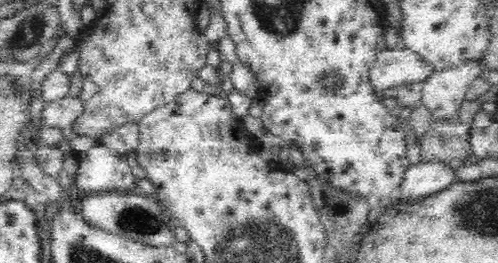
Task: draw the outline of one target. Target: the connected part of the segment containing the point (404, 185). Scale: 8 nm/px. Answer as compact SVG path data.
M430 159L428 162L418 163L418 165L411 164L406 171L403 182L399 185L398 192L394 198L402 202L409 198L422 198L446 189L458 180L458 171L454 171L454 169L450 167L449 161Z

